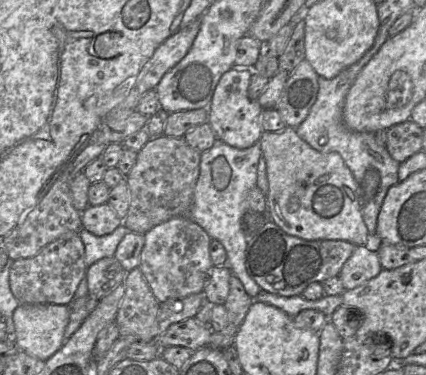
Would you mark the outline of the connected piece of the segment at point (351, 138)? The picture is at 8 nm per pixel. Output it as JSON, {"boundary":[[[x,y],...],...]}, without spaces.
{"boundary":[[[372,47],[354,64],[332,79],[318,78],[317,97],[305,120],[296,128],[296,133],[313,149],[323,152],[338,153],[360,184],[367,170],[374,168],[380,174],[380,185],[376,195],[361,207],[362,218],[369,232],[365,245],[367,249],[377,252],[382,240],[375,234],[378,215],[389,188],[398,180],[399,164],[388,153],[385,146],[380,146],[373,132],[357,132],[347,127],[343,120],[343,108],[346,95],[363,67],[371,60]]]}

